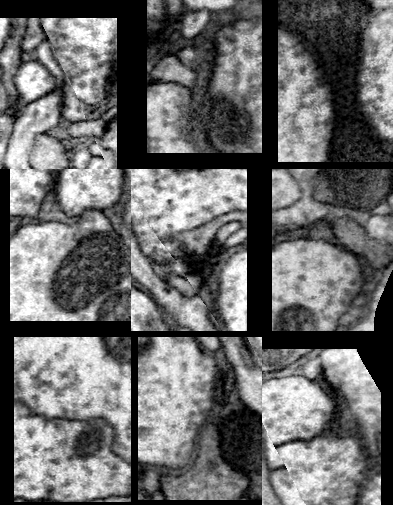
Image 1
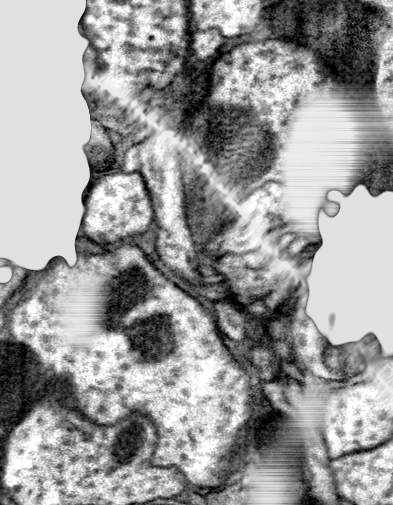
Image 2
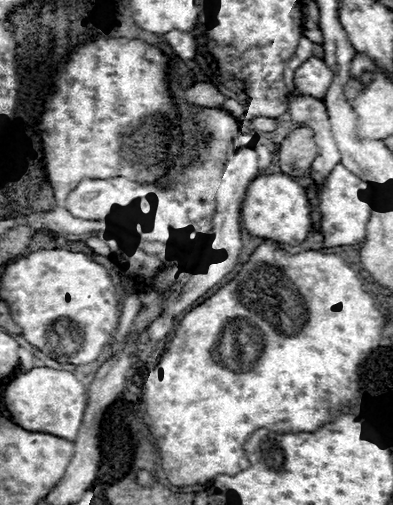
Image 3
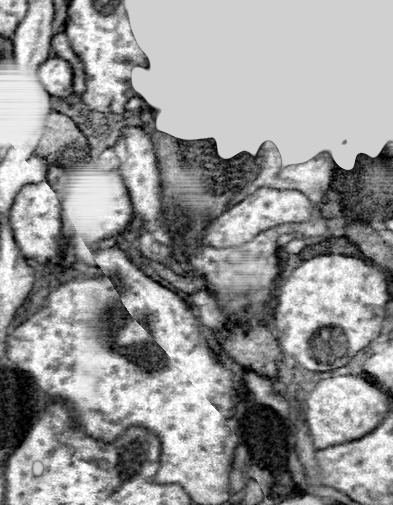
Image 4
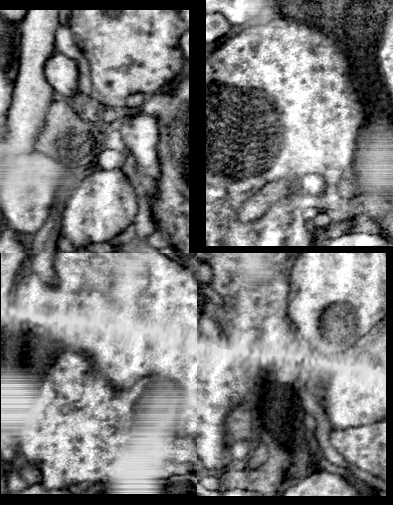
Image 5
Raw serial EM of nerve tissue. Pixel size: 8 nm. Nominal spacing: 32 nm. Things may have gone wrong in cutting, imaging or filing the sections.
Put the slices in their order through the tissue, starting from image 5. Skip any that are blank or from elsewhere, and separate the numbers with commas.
5, 4, 2, 3, 1

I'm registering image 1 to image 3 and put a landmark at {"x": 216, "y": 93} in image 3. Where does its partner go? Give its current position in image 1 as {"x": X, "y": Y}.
{"x": 159, "y": 68}

